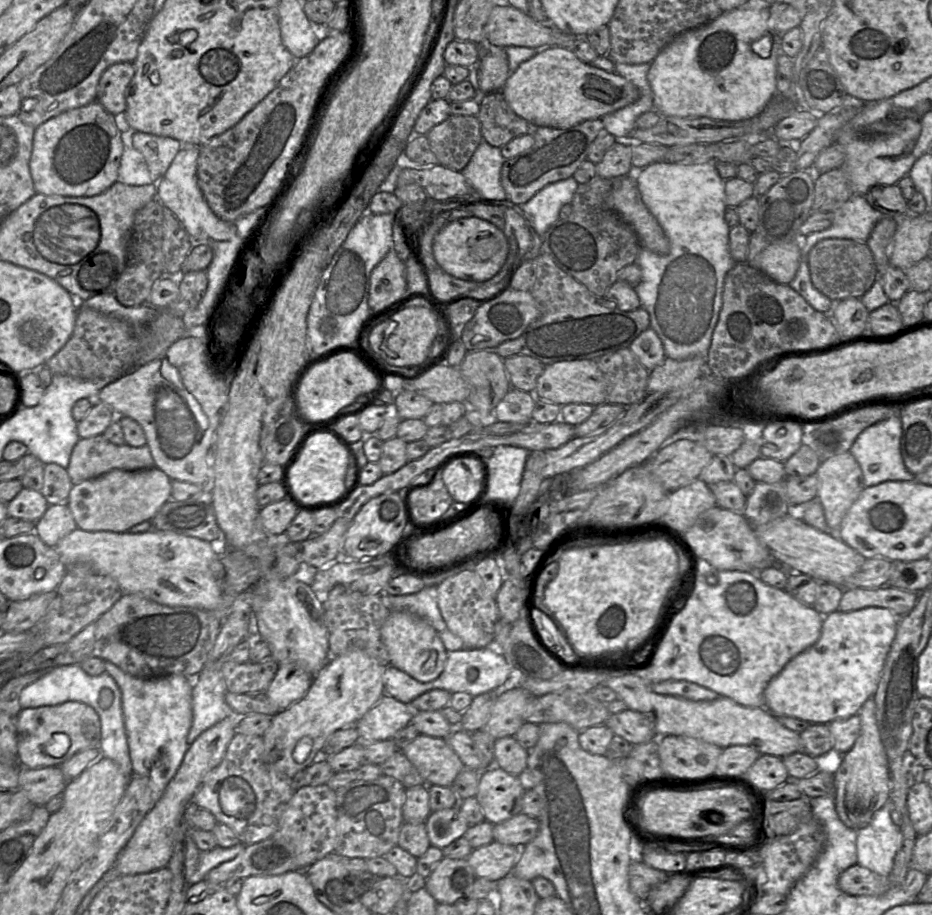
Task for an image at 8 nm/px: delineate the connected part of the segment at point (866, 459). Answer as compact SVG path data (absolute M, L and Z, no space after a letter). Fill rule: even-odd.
M892 416L880 421L858 435L850 453L858 462L864 479L864 488L878 485L886 481L914 481L915 475L904 465L900 440L902 435L902 422L900 416Z

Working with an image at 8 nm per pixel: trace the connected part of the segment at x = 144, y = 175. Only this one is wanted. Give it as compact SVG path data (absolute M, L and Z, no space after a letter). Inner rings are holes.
M121 118L120 131L124 151L120 161L117 181L133 186L156 184L151 178L143 155L132 146L133 132L138 131L133 131L127 127L125 123L121 121Z

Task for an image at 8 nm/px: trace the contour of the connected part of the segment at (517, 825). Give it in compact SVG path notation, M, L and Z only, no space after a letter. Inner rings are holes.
M520 813L493 828L494 841L516 847L524 847L539 832L539 820Z

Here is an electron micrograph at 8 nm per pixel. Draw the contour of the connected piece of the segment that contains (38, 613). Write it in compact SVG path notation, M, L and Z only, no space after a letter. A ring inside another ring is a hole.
M56 590L31 596L26 600L10 602L1 632L26 632L45 614L49 604L56 596Z

